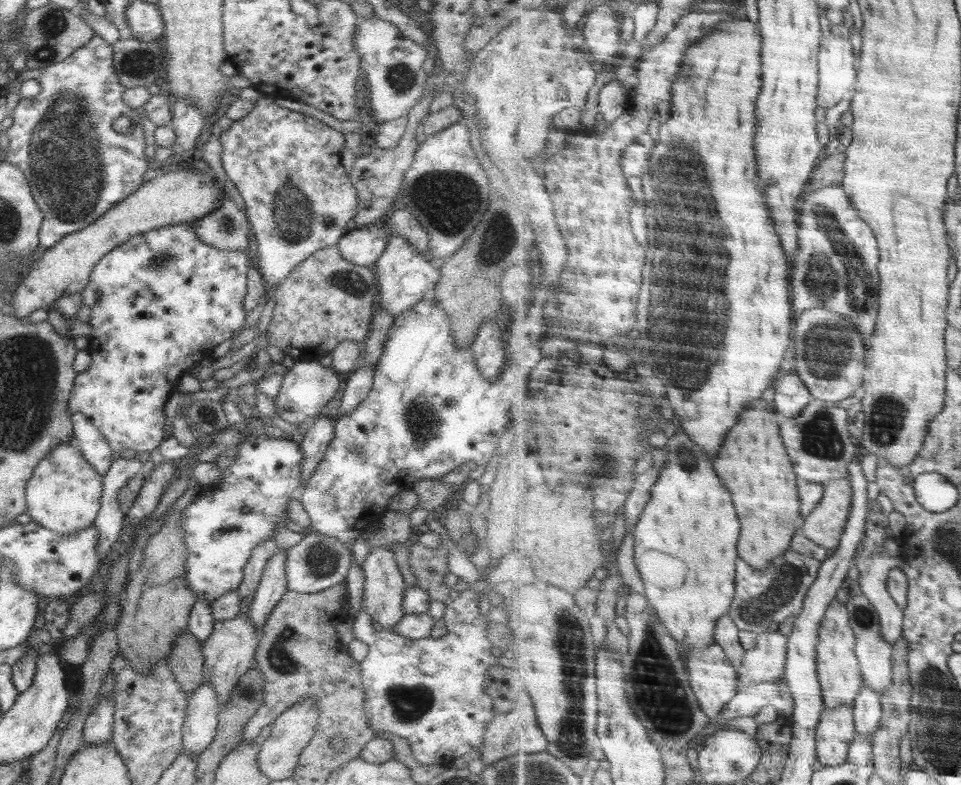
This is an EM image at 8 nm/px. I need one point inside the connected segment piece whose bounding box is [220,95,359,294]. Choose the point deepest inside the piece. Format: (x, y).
(286, 165)

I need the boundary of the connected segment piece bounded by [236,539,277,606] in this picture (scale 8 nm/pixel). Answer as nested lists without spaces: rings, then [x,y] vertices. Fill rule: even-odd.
[[[276,539],[261,542],[251,550],[248,562],[243,568],[242,582],[238,585],[237,592],[243,597],[243,606],[252,598],[258,583],[262,578],[268,559],[277,551]]]

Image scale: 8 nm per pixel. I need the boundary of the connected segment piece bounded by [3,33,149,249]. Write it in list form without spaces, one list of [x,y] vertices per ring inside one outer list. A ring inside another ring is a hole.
[[[94,33],[91,41],[80,48],[77,48],[70,56],[67,56],[62,62],[49,65],[48,67],[40,67],[37,69],[25,68],[17,74],[19,81],[24,80],[37,80],[40,83],[40,92],[33,98],[25,99],[21,97],[20,103],[15,107],[12,112],[13,124],[7,128],[3,134],[4,137],[9,139],[8,150],[4,156],[4,160],[10,164],[17,166],[28,180],[31,188],[32,196],[38,205],[38,208],[43,212],[43,221],[39,230],[39,244],[44,249],[49,249],[54,246],[62,237],[68,233],[75,233],[78,230],[86,228],[92,224],[97,218],[100,218],[107,210],[110,210],[117,202],[124,200],[129,194],[132,194],[143,183],[144,174],[148,170],[147,156],[144,154],[148,141],[145,141],[144,130],[142,129],[142,118],[131,107],[128,106],[123,99],[122,93],[127,89],[115,73],[113,65],[113,48],[106,40],[102,39],[99,35]],[[120,116],[127,116],[132,124],[136,124],[136,129],[130,134],[119,134],[112,129],[112,122]]]

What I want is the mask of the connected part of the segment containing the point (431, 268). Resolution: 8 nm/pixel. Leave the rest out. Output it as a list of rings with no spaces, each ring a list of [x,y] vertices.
[[[385,234],[387,247],[376,264],[377,287],[379,288],[378,301],[380,307],[388,311],[393,320],[405,310],[410,310],[417,302],[432,299],[435,286],[441,277],[438,264],[417,253],[417,250],[407,243],[400,235]]]

